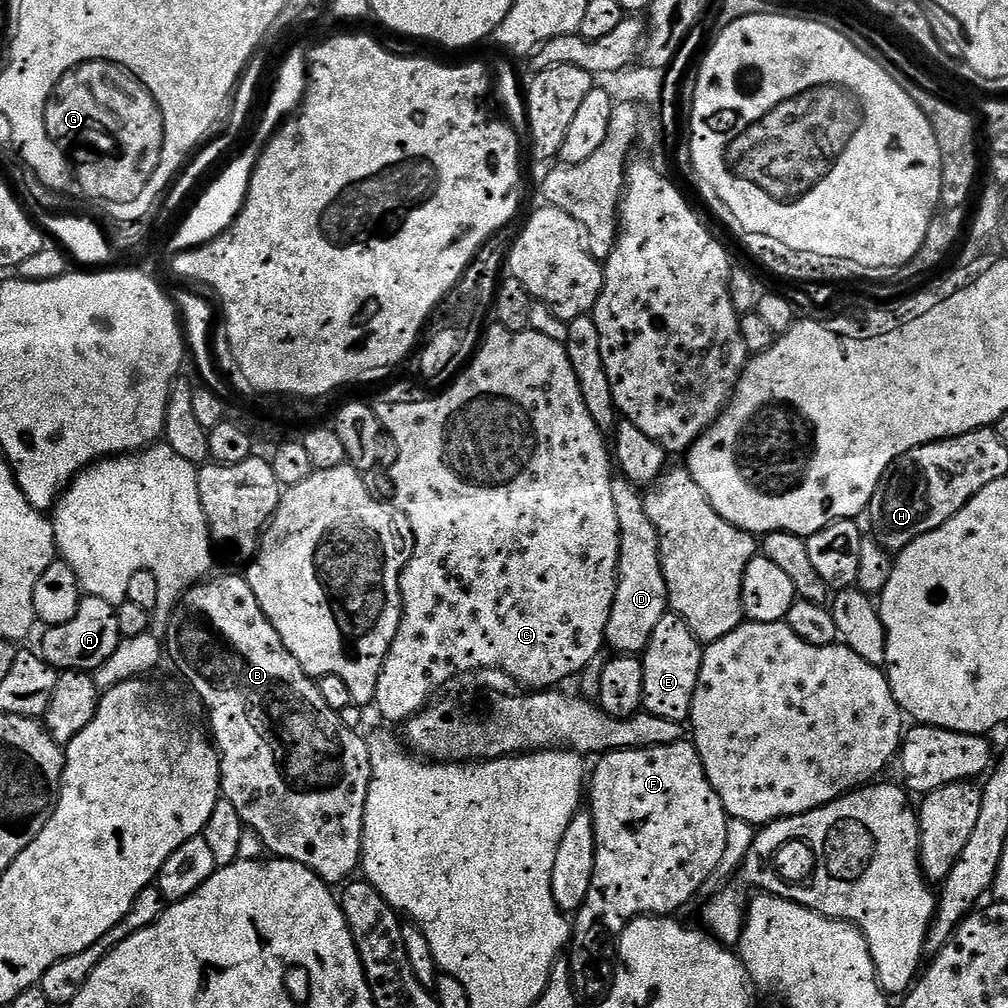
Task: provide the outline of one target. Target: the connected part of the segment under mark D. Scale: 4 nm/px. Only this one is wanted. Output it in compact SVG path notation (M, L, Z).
M623 478L613 479L614 510L618 513L618 526L620 527L620 564L616 567L616 593L614 594L614 606L610 610L610 622L606 622L604 631L605 645L613 653L621 656L640 656L645 646L650 642L650 636L662 622L662 618L669 615L668 591L666 590L666 578L662 574L662 562L660 561L660 539L658 530L654 530L654 522L646 514L644 497L641 489Z

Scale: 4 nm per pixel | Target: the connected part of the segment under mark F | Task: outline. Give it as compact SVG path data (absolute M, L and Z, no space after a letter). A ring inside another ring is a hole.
M687 739L680 740L676 744L671 744L670 746L654 746L653 748L623 748L621 752L606 752L603 753L599 757L600 760L596 764L596 769L591 769L590 772L590 783L586 788L586 804L590 809L592 814L592 821L594 822L594 838L596 839L596 853L594 854L594 874L592 875L592 881L590 882L590 894L586 894L586 903L580 907L580 911L575 913L574 916L574 931L572 933L572 938L570 941L571 951L576 951L576 968L574 964L574 972L581 976L582 979L588 980L592 976L592 968L600 968L604 963L607 962L608 959L613 959L614 949L617 947L618 941L620 939L620 935L624 933L624 928L628 925L631 920L637 920L640 916L672 916L676 914L676 911L679 908L684 908L688 903L691 902L692 899L695 898L696 895L700 892L700 887L703 886L704 883L707 882L708 879L711 878L712 875L715 874L716 871L720 868L720 863L724 860L724 855L727 854L728 848L730 848L730 842L726 838L726 826L728 825L728 821L730 819L728 815L728 811L722 806L722 798L718 798L718 794L712 789L710 786L710 782L706 778L706 770L702 766L702 758L698 754L698 750L696 749L696 745L689 742Z

